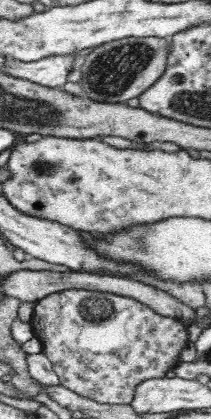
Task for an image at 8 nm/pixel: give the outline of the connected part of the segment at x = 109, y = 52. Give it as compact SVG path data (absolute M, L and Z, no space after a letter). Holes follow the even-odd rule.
M125 37L99 45L88 53L81 65L79 85L84 88L87 97L94 101L125 103L154 85L156 79L142 79L142 71L158 71L160 77L166 69L169 51L170 40L161 37ZM136 79L142 79L142 83L134 83Z

